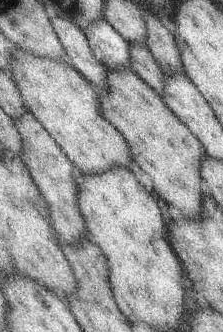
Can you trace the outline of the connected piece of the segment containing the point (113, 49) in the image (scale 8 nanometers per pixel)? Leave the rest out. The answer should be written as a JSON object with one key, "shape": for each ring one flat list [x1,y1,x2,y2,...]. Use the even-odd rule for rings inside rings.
{"shape":[[99,18,84,29,92,52,107,70,130,69,129,42,121,37,104,18]]}

